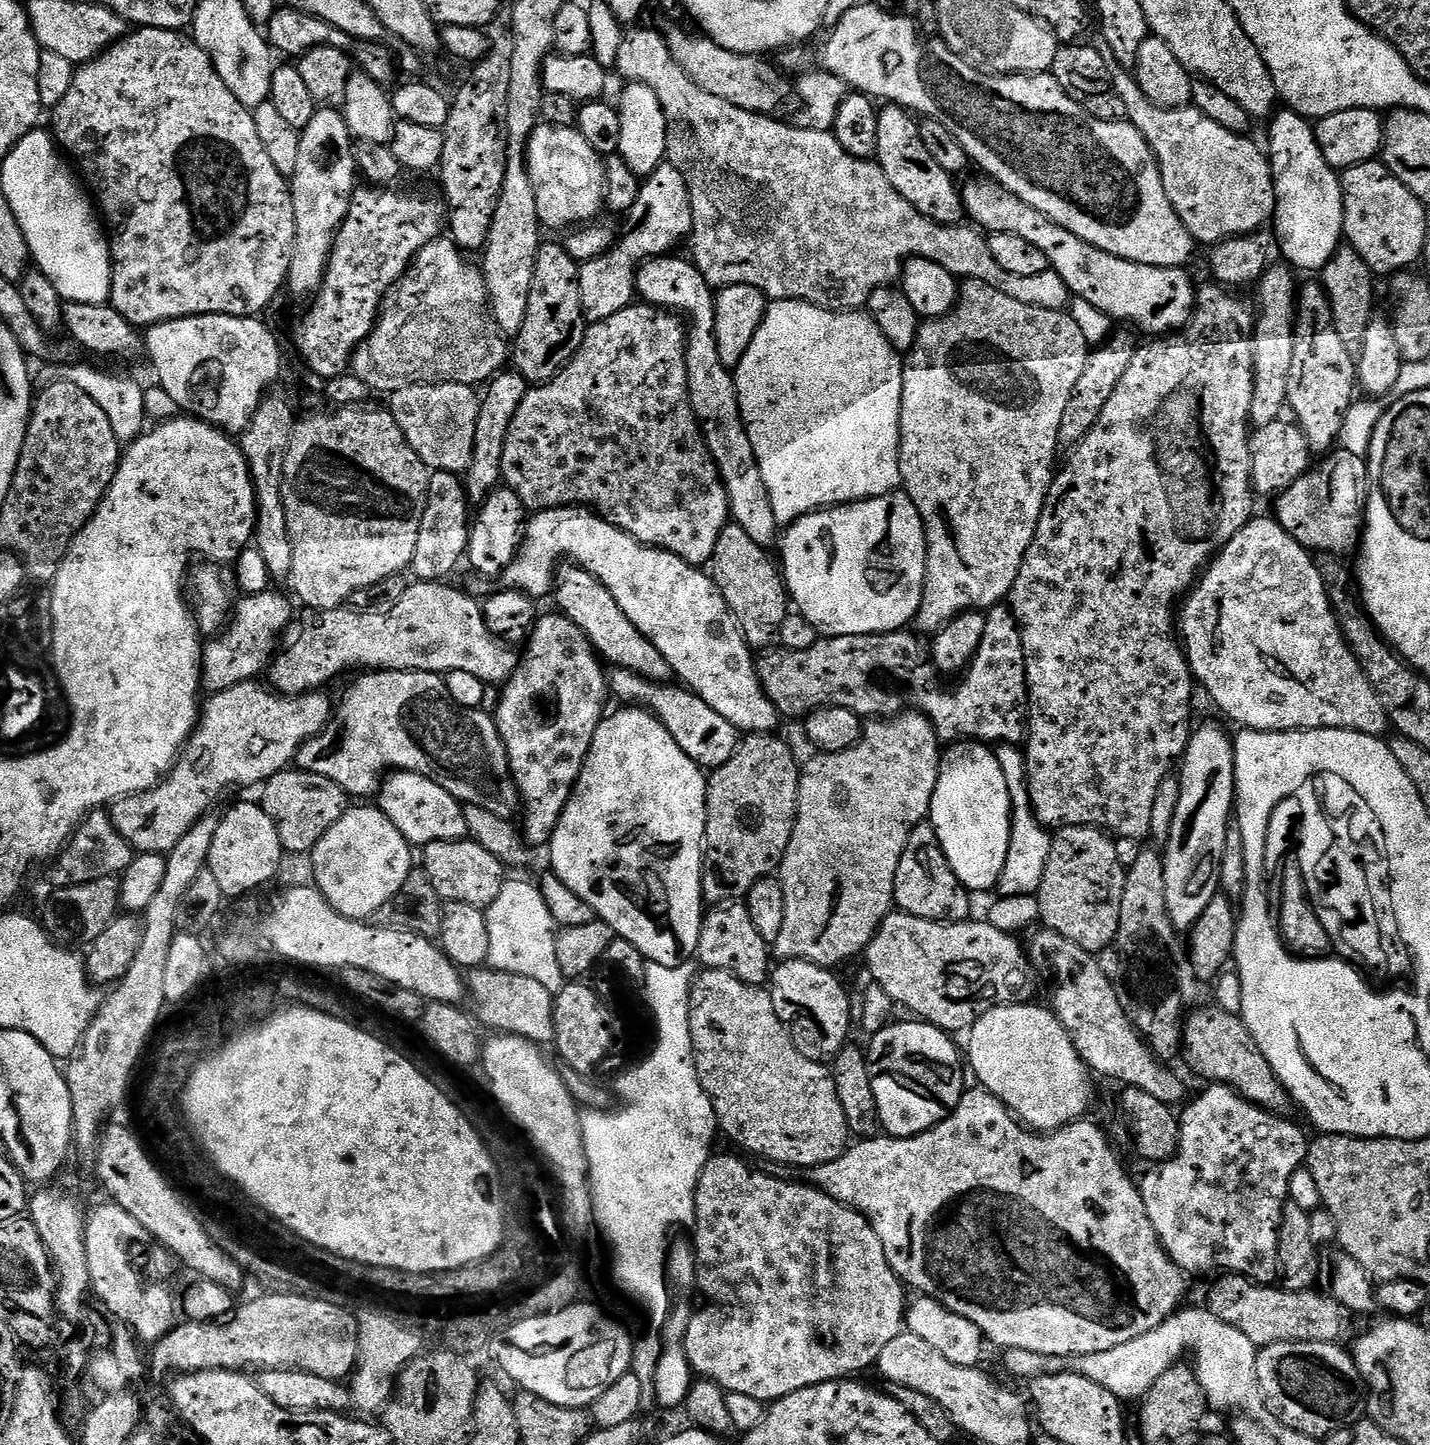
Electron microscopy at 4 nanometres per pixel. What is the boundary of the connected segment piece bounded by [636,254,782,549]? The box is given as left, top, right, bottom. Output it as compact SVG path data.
M672 255L653 256L644 261L636 270L636 291L647 303L661 310L692 316L688 341L688 393L692 406L702 425L708 449L720 467L720 476L728 490L731 517L738 526L742 526L742 530L746 530L746 534L750 534L750 538L754 538L754 542L758 542L758 546L771 549L772 543L775 540L777 543L781 535L782 525L776 520L760 461L754 454L748 431L744 429L733 373L718 354L715 336L716 296L691 259L684 257L683 260L680 256Z

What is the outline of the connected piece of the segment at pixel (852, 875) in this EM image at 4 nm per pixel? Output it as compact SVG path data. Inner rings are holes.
M905 710L899 716L876 718L864 729L861 740L845 752L820 752L807 765L803 765L800 773L800 809L796 815L796 829L790 838L790 846L784 855L784 861L778 869L778 879L784 887L786 898L786 918L778 938L774 941L774 952L781 961L809 960L821 964L824 968L835 969L836 964L844 964L867 949L868 943L876 937L881 922L893 911L896 899L896 875L904 852L908 849L911 836L920 824L929 819L932 811L932 799L940 782L942 773L942 741L931 720L922 712Z

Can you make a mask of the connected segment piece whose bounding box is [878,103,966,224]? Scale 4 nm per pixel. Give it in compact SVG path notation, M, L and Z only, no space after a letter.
M885 103L878 116L878 163L896 190L913 204L923 216L940 224L959 224L966 209L961 189L956 189L953 173L947 172L927 149L920 133L917 117L909 109Z

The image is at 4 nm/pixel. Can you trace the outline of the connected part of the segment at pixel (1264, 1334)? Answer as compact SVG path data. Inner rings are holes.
M1224 1274L1213 1280L1216 1281L1208 1292L1206 1307L1222 1322L1229 1323L1246 1334L1258 1349L1286 1342L1334 1344L1343 1341L1343 1336L1353 1335L1353 1313L1342 1307L1327 1291L1299 1292L1283 1286L1262 1284L1251 1280L1248 1276L1235 1274Z

